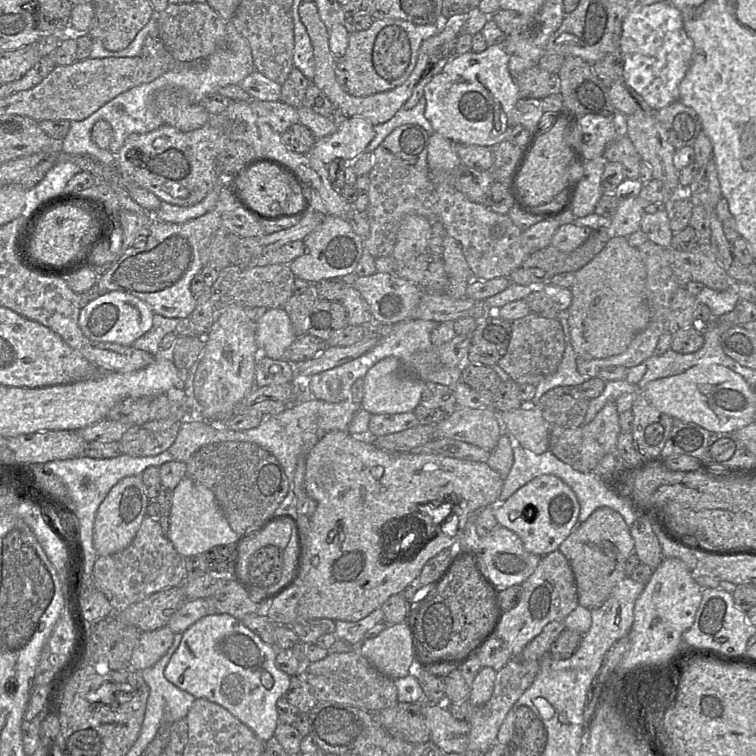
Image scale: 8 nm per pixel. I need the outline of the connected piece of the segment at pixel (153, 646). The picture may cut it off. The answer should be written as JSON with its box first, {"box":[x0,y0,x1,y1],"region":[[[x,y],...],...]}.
{"box":[130,627,174,671],"region":[[[168,627],[143,631],[130,659],[130,667],[141,671],[153,666],[170,648],[174,633]]]}

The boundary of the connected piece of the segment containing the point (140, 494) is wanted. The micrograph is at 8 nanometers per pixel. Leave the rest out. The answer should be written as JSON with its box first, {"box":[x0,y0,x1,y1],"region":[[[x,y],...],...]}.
{"box":[93,476,149,556],"region":[[[128,476],[115,484],[99,505],[93,525],[93,544],[98,556],[108,556],[127,548],[133,541],[144,517],[149,499],[141,476]]]}

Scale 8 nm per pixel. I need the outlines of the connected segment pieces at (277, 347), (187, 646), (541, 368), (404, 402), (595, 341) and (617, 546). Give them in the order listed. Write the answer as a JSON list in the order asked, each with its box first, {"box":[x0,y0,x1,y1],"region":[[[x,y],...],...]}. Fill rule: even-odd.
[{"box":[255,308,297,360],"region":[[[283,308],[268,309],[257,323],[255,336],[260,354],[275,360],[283,359],[297,338],[290,317]]]},{"box":[165,614,291,742],"region":[[[207,614],[183,634],[165,667],[165,678],[196,699],[203,698],[227,709],[266,742],[278,725],[277,701],[285,697],[291,676],[276,666],[277,648],[264,643],[242,620],[230,614]]]},{"box":[498,313,565,385],"region":[[[533,313],[512,322],[512,336],[498,366],[517,384],[538,385],[554,374],[563,358],[565,338],[558,319],[547,319]]]},{"box":[361,357,425,414],"region":[[[387,357],[372,366],[364,377],[361,407],[370,414],[413,412],[420,404],[425,383],[403,370],[399,359]]]},{"box":[567,236,650,359],"region":[[[612,236],[604,248],[588,264],[575,272],[574,283],[570,288],[572,292],[572,302],[567,311],[567,320],[570,330],[571,344],[574,352],[577,355],[577,358],[602,359],[621,354],[627,349],[634,336],[645,329],[650,320],[650,309],[647,300],[646,276],[646,267],[638,248],[632,247],[628,243],[627,237],[621,236]]]},{"box":[558,507,634,610],"region":[[[609,507],[597,508],[579,527],[575,527],[558,549],[567,559],[573,571],[577,586],[579,605],[589,610],[601,607],[608,599],[613,588],[626,576],[625,563],[634,553],[634,540],[630,528],[623,517]]]}]

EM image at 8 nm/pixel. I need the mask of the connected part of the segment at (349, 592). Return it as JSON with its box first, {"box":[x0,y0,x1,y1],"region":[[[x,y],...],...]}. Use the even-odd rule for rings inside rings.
{"box":[296,431,504,622],"region":[[[348,431],[326,433],[306,457],[305,491],[315,500],[316,510],[309,519],[297,577],[296,584],[301,584],[298,618],[356,622],[367,617],[392,595],[402,593],[430,558],[460,544],[469,515],[478,508],[496,505],[503,484],[504,479],[486,462],[429,453],[387,452],[354,438]],[[444,500],[452,502],[450,518],[458,519],[459,524],[425,544],[425,528],[416,513],[420,505]],[[415,527],[420,532],[417,540]],[[409,531],[413,545],[409,545],[403,559],[392,556],[395,545],[400,555],[405,552],[399,548],[398,534],[409,535]]]}

